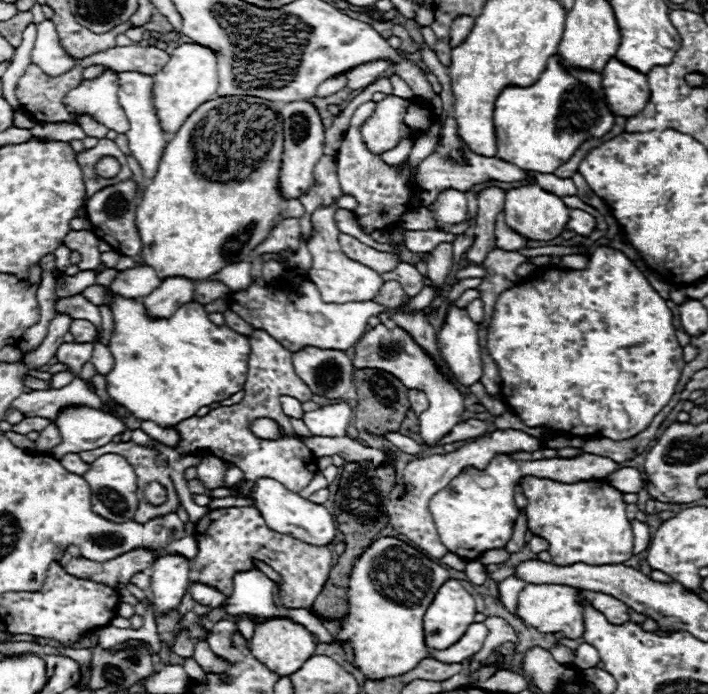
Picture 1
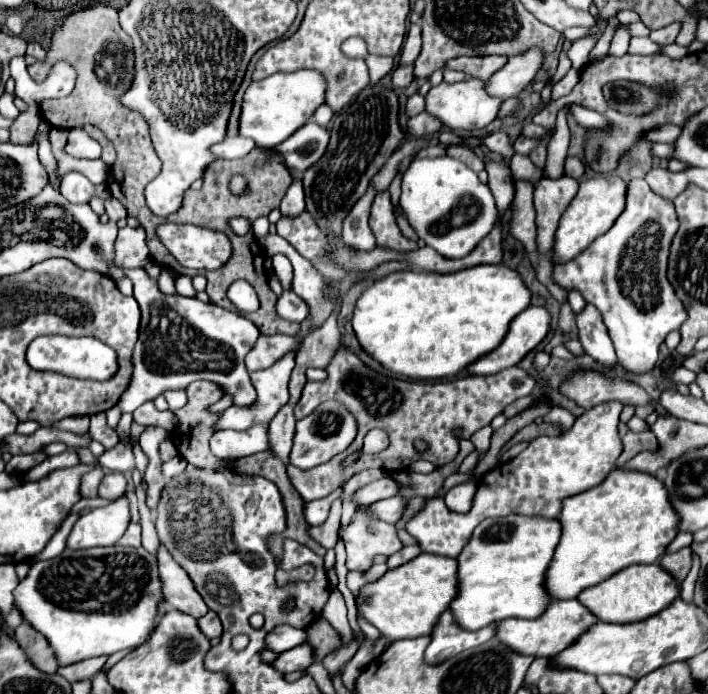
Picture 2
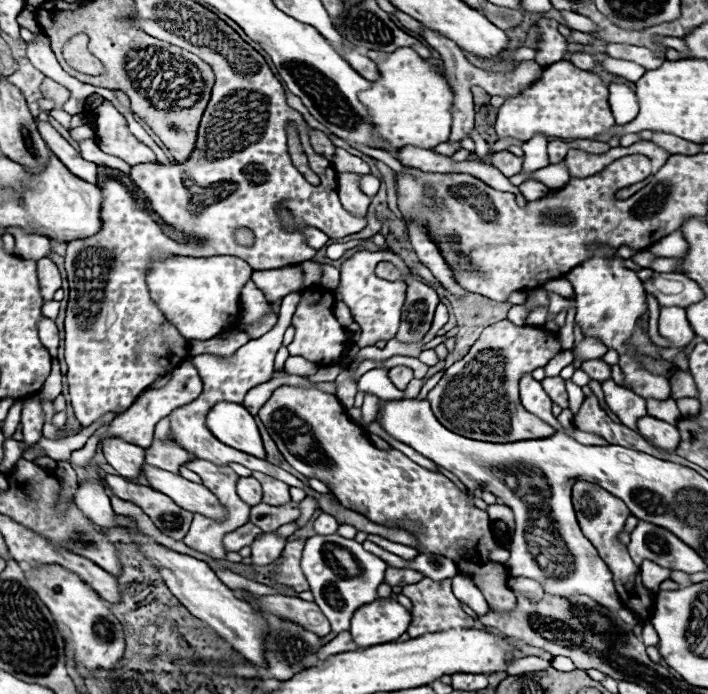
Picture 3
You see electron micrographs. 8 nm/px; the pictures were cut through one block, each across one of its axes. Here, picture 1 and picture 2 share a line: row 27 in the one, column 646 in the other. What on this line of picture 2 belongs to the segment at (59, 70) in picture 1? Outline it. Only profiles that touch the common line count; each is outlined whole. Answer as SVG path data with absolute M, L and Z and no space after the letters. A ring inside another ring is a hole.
M634 38L630 40L628 52L630 54L654 54L654 52L660 52L660 46L654 44L650 38Z

